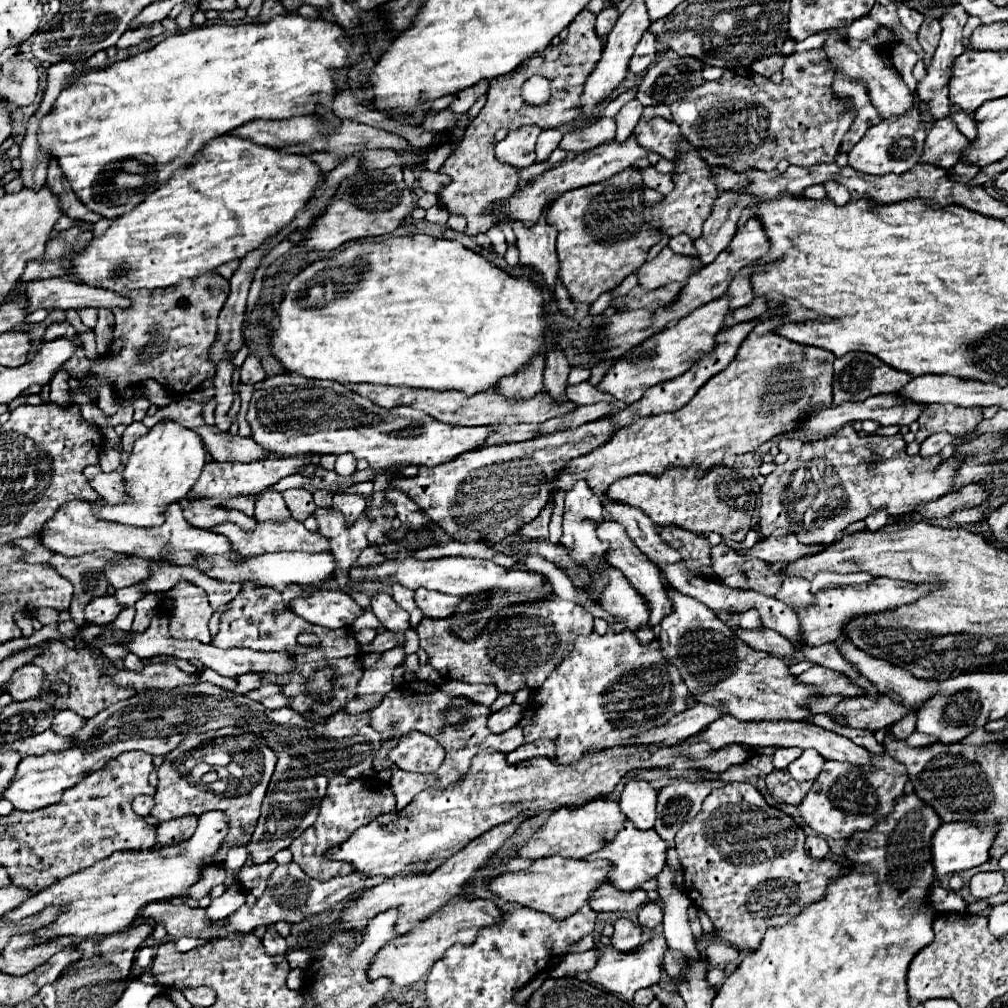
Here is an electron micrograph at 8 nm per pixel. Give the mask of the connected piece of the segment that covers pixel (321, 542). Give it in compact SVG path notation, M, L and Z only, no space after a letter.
M289 519L285 523L257 523L253 533L245 533L243 529L239 529L235 523L223 523L223 525L215 525L213 529L215 533L225 535L231 543L233 549L243 555L243 557L253 557L264 553L274 552L320 552L329 551L331 549L331 539L327 539L325 535L321 535L319 531L309 531L305 529L305 525L297 519Z

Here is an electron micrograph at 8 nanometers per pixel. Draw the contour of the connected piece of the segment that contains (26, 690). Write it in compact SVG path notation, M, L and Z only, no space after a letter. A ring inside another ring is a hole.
M31 663L31 665L21 667L19 673L15 673L15 677L11 677L11 681L7 681L3 691L9 691L15 701L27 701L27 699L33 699L39 695L43 681L45 681L43 669L39 669L37 665Z

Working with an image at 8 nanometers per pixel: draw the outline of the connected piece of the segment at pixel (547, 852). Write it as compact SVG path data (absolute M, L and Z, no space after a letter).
M591 799L585 805L577 807L563 807L555 811L547 823L541 827L539 833L521 849L521 857L529 859L541 859L541 857L551 857L551 855L561 855L561 857L575 857L575 859L587 859L591 853L603 849L607 843L615 839L619 829L627 817L621 813L617 801L609 799Z

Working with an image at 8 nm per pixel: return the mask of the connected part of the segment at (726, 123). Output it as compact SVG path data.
M813 33L805 41L797 43L795 51L787 57L787 65L783 67L783 81L779 85L771 83L759 73L753 73L751 69L735 69L723 73L721 79L707 81L701 87L693 89L687 99L673 103L673 121L681 127L685 139L701 153L709 165L729 167L733 171L771 171L781 159L787 159L791 165L833 163L839 151L839 143L855 119L855 109L833 93L831 85L835 73L829 69L829 61L821 49L825 35L827 33Z

